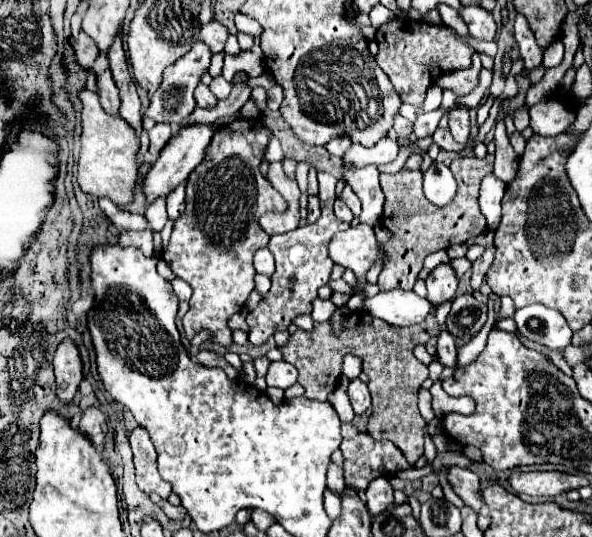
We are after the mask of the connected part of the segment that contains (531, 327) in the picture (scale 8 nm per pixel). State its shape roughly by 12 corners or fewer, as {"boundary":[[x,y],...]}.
{"boundary":[[541,304],[513,314],[517,330],[535,344],[563,350],[573,332],[557,310]]}

